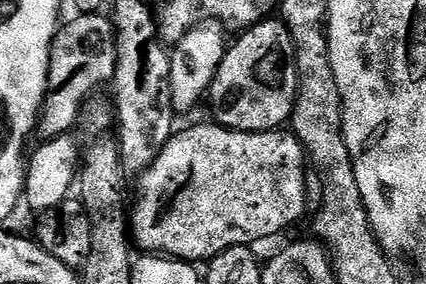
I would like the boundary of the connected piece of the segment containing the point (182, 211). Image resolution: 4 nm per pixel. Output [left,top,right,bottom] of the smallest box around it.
[129,122,309,262]

